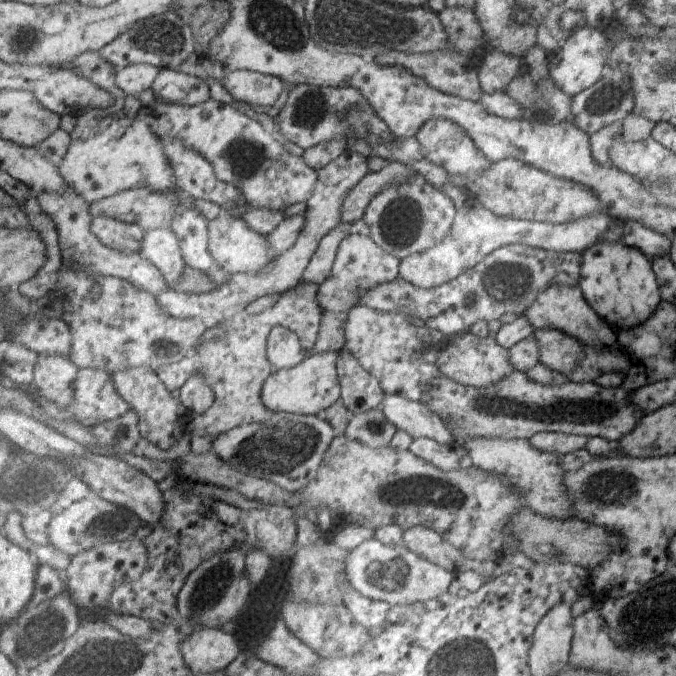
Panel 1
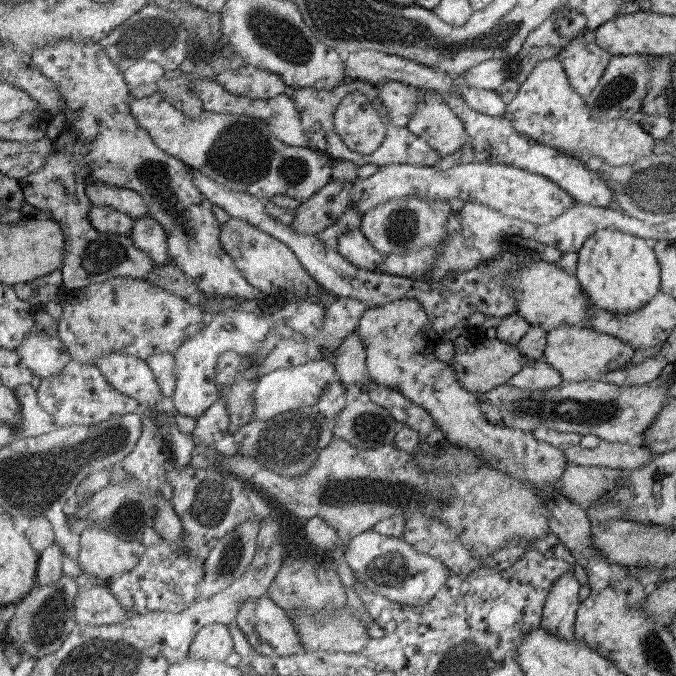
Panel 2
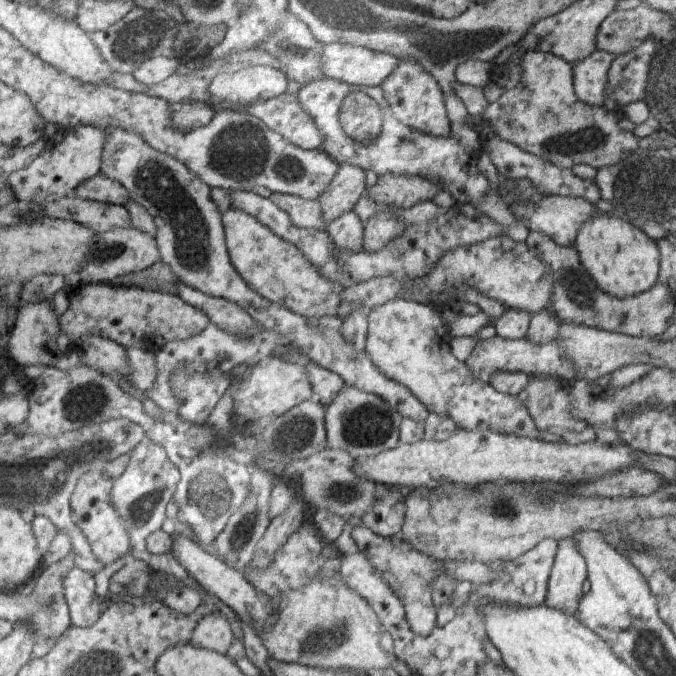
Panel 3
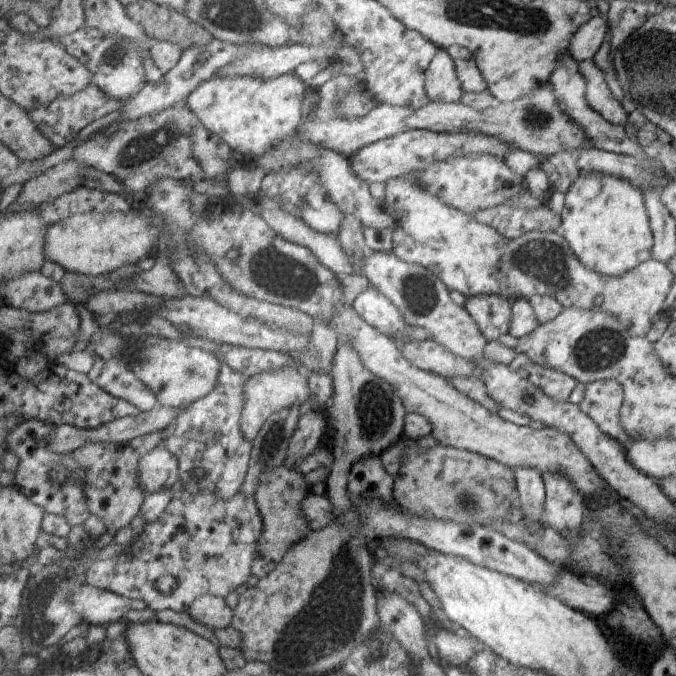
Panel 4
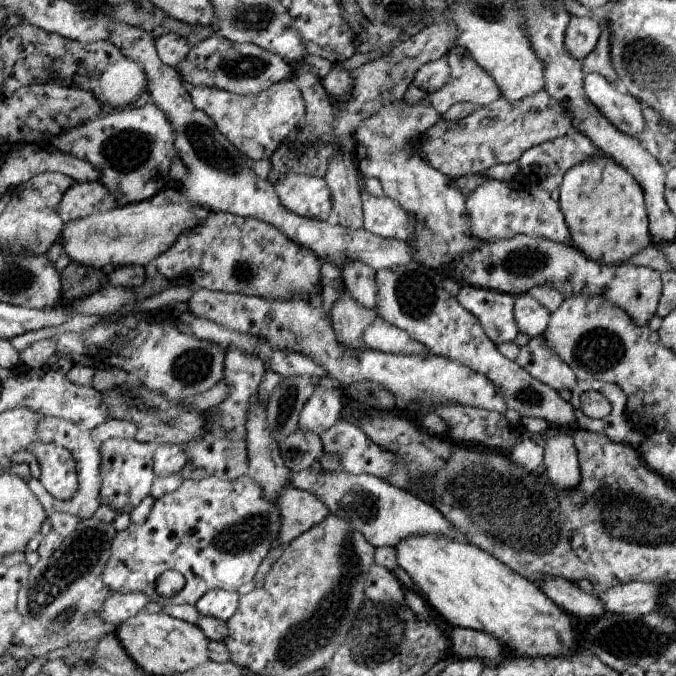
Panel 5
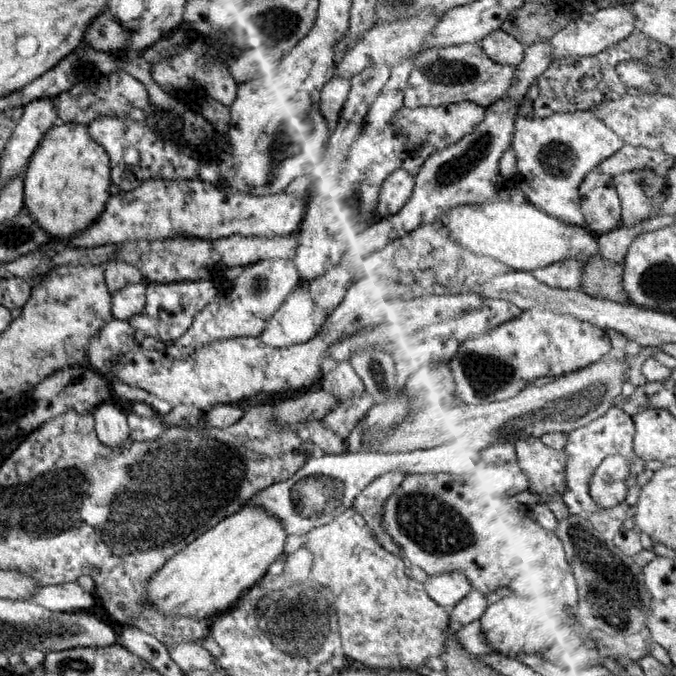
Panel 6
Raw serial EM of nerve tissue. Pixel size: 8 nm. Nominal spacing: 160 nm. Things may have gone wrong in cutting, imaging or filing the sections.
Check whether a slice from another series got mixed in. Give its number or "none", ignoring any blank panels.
none

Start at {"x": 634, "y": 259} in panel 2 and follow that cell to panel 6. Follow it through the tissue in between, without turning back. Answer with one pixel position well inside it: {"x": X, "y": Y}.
{"x": 67, "y": 180}

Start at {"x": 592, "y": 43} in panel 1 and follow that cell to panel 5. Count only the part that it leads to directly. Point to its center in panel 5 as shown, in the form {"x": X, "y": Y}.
{"x": 626, "y": 112}

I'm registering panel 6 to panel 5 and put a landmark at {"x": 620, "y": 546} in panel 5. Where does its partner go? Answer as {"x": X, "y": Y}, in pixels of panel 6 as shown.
{"x": 52, "y": 539}

